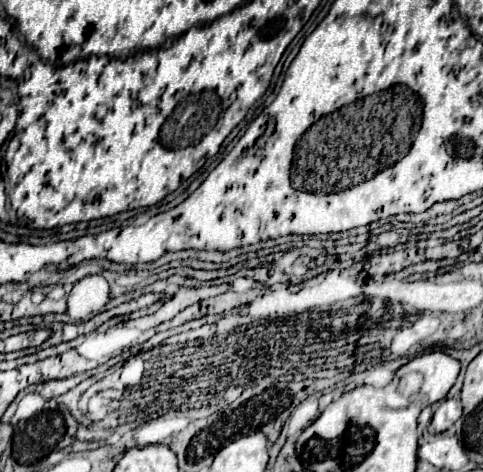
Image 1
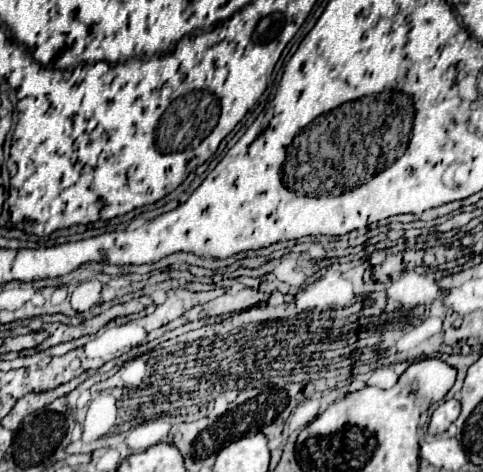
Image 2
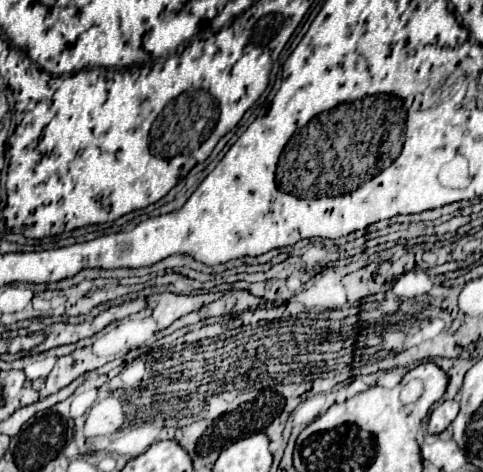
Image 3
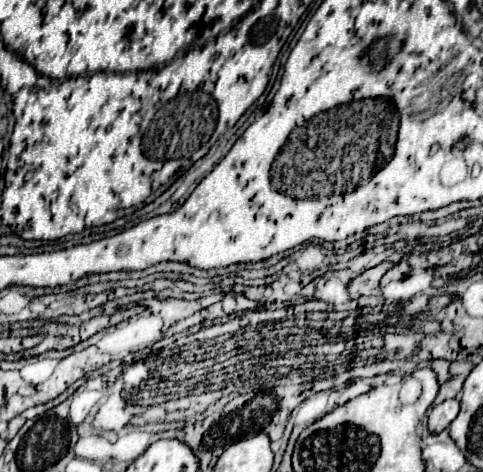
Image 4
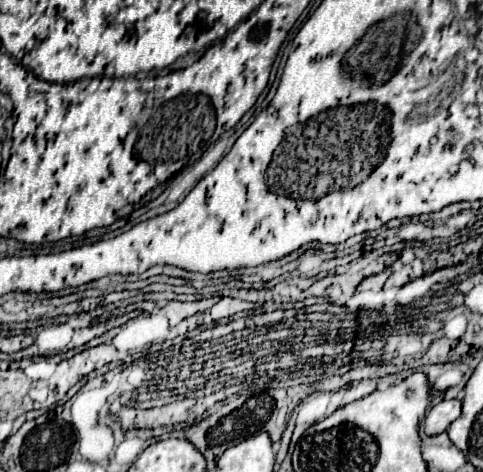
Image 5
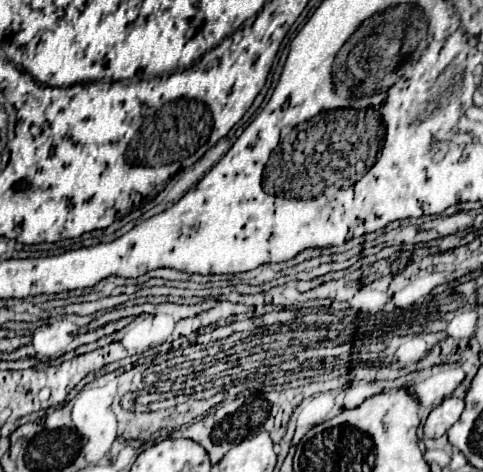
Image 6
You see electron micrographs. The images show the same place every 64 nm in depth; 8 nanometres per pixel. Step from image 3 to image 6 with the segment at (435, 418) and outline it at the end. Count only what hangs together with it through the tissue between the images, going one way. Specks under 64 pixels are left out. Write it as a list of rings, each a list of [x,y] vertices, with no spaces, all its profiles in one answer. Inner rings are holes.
[[[454,396],[446,398],[442,404],[438,404],[430,412],[430,416],[424,424],[424,436],[426,438],[440,438],[442,434],[446,434],[448,428],[460,418],[462,410],[464,410],[462,398],[454,398]]]

